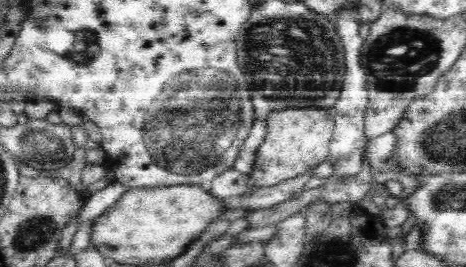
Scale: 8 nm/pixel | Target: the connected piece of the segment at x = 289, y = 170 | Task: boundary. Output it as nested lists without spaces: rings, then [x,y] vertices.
[[[286,108],[272,111],[267,117],[266,139],[262,141],[257,149],[253,168],[248,176],[256,188],[274,187],[284,180],[292,179],[306,170],[314,169],[322,161],[326,161],[329,156],[329,147],[333,139],[335,119],[330,114],[328,108]]]

